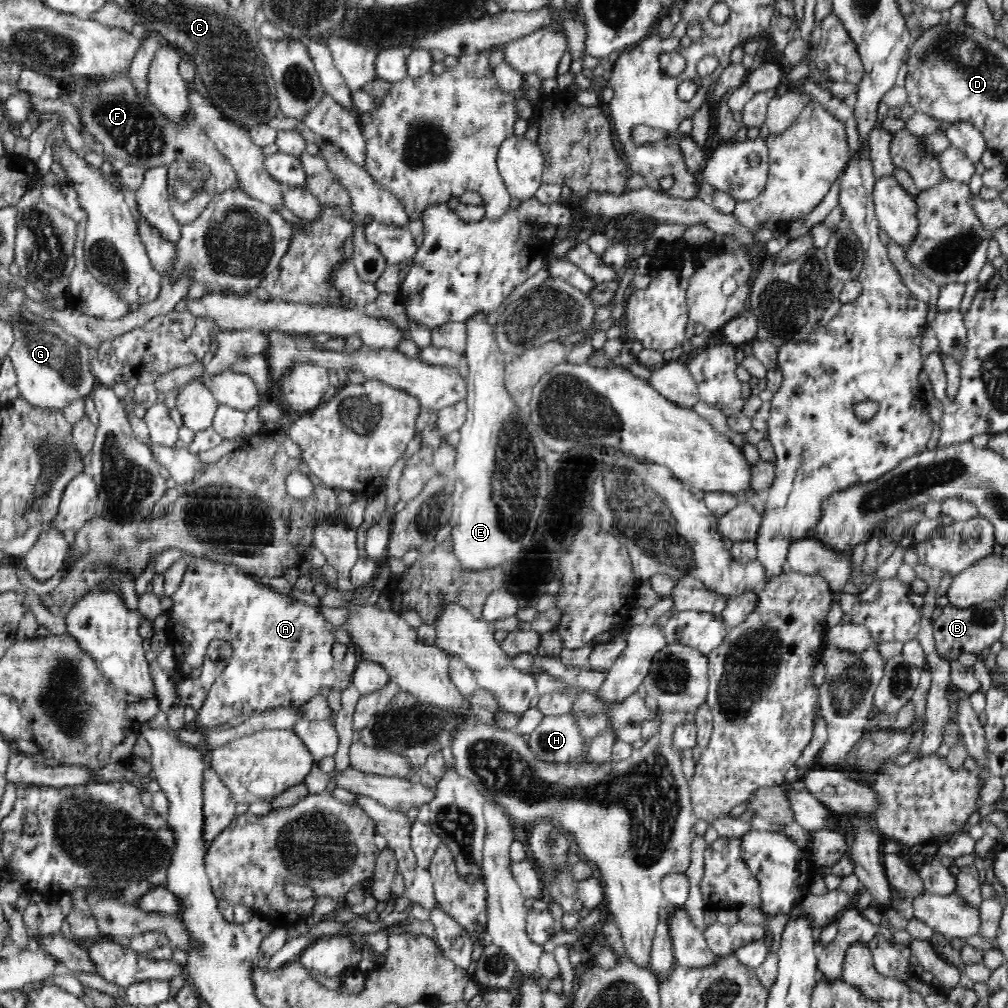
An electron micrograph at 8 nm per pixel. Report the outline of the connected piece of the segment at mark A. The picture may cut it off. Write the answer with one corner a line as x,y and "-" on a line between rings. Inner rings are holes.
192,556
187,561
187,569
183,574
182,582
180,586
176,589
176,592
171,596
171,609
166,612
167,624
163,626
165,634
167,636
167,644
172,645
174,651
174,658
177,668
183,672
187,677
197,677
201,674
203,667
204,654
206,654
206,648
209,642
214,639
220,639
223,641
228,641
232,645
232,658
228,663
228,666
222,670
222,674
218,676
218,680
214,682
212,689
208,692
208,697
204,700
203,706
197,714
197,723
200,728
212,728
220,725
226,724
231,718
237,716
251,717
253,714
258,714
260,712
266,712
267,710
274,708
282,708
282,706
292,706
293,708
301,708
308,702
311,698
320,694
321,688
329,688
330,691
344,691
349,688
353,682
353,674
358,666
361,659
361,655
357,650
357,645
352,642
349,634
340,627
334,626
318,611
316,612
316,607
312,607
303,601
296,599
292,594
283,594
275,592
266,580
254,577
246,573
243,569
238,568
234,563
219,563
204,557
194,557
-
340,642
340,644
346,644
347,651
344,658
339,663
334,661
332,657
332,645

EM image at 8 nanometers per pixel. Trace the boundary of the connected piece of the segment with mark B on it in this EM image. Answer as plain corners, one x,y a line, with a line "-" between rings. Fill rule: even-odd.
997,601
982,602
968,608
958,608
948,604
933,623
936,650
947,660
957,659
962,652
980,654
981,650
991,647
1001,638
1004,626
1005,616

